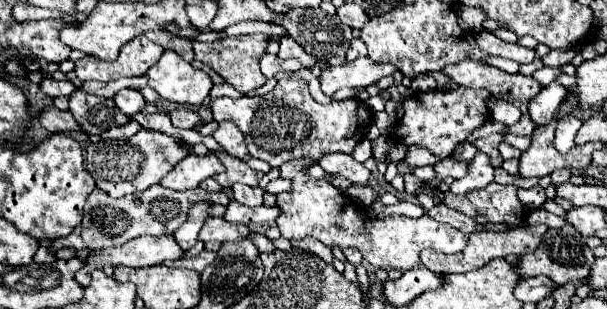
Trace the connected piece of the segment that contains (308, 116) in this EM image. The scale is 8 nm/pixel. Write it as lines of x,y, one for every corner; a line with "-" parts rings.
282,79
262,97
218,97
210,107
214,121
234,121
246,137
250,155
268,161
272,167
280,167
300,157
318,163
328,153
352,153
366,137
372,123
372,111
360,99
330,101
328,105
322,105
314,101
308,83
302,79

